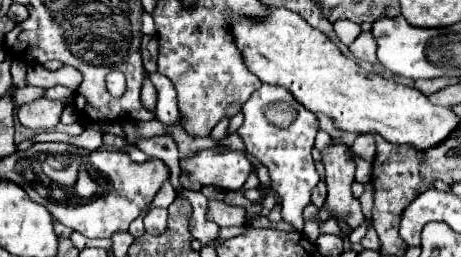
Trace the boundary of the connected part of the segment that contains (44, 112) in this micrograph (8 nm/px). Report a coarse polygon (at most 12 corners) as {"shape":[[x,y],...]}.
{"shape":[[38,98],[18,108],[18,120],[34,130],[52,130],[64,104]]}

